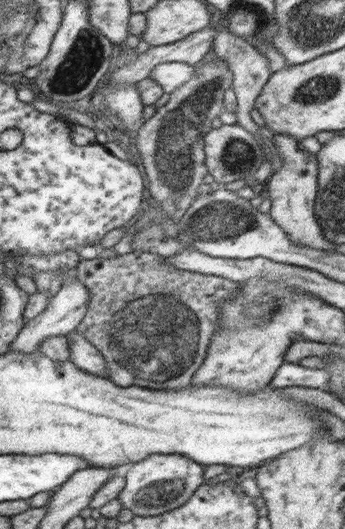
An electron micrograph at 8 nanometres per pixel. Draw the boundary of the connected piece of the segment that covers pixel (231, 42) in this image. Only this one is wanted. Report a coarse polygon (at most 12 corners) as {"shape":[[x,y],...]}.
{"shape":[[221,32],[213,52],[233,73],[237,123],[263,145],[251,110],[271,72],[243,37]]}

